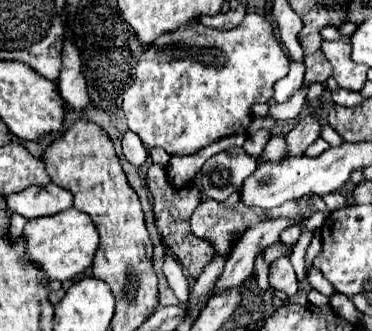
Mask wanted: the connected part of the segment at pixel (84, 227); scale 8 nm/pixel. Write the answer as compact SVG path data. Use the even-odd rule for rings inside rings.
M69 208L67 212L59 212L55 216L41 216L35 220L27 220L23 230L25 240L25 256L23 262L31 262L39 266L49 280L75 280L83 274L95 258L95 250L99 246L99 234L91 222L91 218L77 208Z

